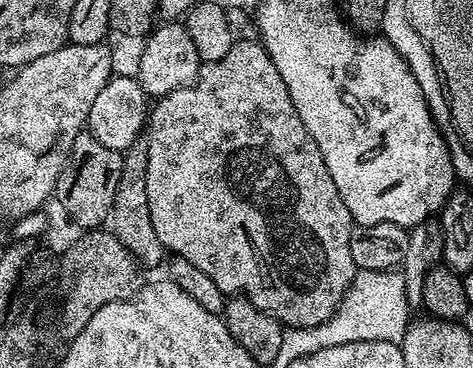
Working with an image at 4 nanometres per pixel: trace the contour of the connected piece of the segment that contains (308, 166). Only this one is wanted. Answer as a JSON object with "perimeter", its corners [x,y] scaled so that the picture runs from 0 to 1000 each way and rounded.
{"perimeter":[[[499,106],[469,160],[425,174],[414,223],[402,236],[376,236],[376,247],[359,247],[359,258],[336,266],[313,310],[309,380],[309,541],[317,541],[317,595],[326,603],[334,660],[342,660],[357,690],[402,704],[402,715],[410,715],[419,736],[429,736],[444,747],[444,758],[452,758],[455,774],[476,802],[505,802],[529,813],[529,823],[537,823],[545,845],[562,845],[562,856],[607,891],[664,889],[706,856],[757,739],[748,704],[740,704],[748,603],[740,573],[732,573],[732,552],[723,552],[723,530],[715,530],[715,508],[706,508],[706,486],[698,486],[698,462],[689,454],[689,432],[681,432],[681,410],[672,410],[672,389],[664,389],[655,356],[647,356],[647,334],[638,334],[630,302],[622,302],[613,247],[605,247],[605,226],[596,226],[596,204],[588,204],[579,160],[571,160],[548,109]]]}

